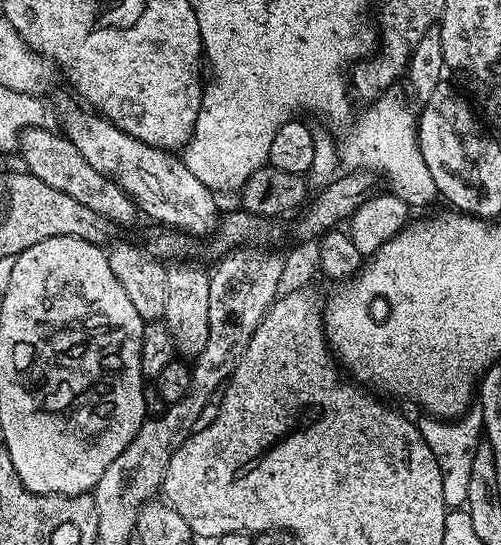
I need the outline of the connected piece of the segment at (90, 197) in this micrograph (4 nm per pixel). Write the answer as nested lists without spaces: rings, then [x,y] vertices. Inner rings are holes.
[[[29,127],[19,136],[17,154],[23,157],[26,173],[37,176],[37,180],[45,180],[49,188],[57,188],[57,192],[65,192],[65,196],[73,196],[81,204],[93,208],[93,212],[101,212],[116,227],[131,226],[137,217],[137,207],[134,199],[118,187],[113,180],[101,176],[100,172],[92,167],[81,156],[77,148],[64,137],[62,133],[45,127]]]

